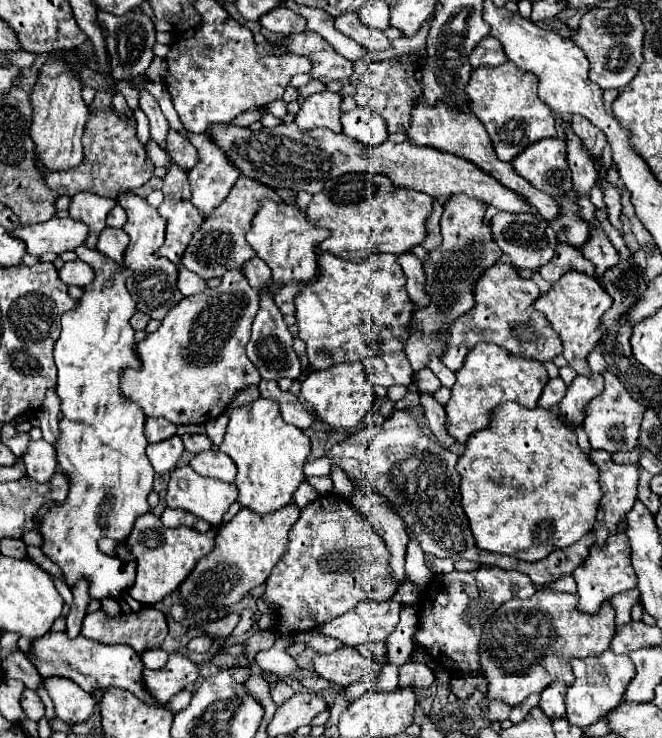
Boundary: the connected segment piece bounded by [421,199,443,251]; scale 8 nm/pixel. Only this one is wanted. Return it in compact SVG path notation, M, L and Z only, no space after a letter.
M439 199L439 203L433 205L433 213L427 217L427 237L421 243L427 251L441 245L441 233L439 233L439 217L441 217L441 213L443 213L443 205L441 205L441 199Z

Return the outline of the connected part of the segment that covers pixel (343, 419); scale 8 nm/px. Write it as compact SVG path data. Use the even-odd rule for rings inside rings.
M341 363L341 365L333 365L329 369L311 373L301 385L301 397L313 407L315 415L323 423L327 423L335 429L347 429L347 427L355 427L363 421L365 413L369 411L369 407L375 399L375 393L373 393L373 385L361 363Z

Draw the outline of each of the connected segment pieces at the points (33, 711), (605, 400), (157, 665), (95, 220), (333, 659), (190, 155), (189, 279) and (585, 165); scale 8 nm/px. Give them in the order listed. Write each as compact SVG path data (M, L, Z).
M25 689L25 691L23 691L21 707L23 707L23 711L27 713L27 717L33 719L33 721L39 721L39 719L45 715L45 707L43 707L39 695L37 695L35 691L31 691L31 689Z
M605 371L603 373L605 379L605 389L601 395L597 395L587 409L587 417L585 417L585 433L589 437L591 449L601 449L601 451L633 451L637 447L637 437L639 437L639 425L641 425L641 417L645 413L645 407L639 401L633 401L633 397L629 397L629 391L621 385L621 381Z
M163 649L145 651L145 653L141 655L141 659L143 659L143 663L145 663L147 669L161 669L161 667L165 667L165 663L167 663L167 651L163 651Z
M81 191L71 197L69 217L75 221L83 221L89 227L89 237L85 241L87 247L93 249L97 245L97 237L105 229L105 217L113 207L115 207L115 199L87 191Z
M341 647L339 651L333 651L329 655L317 653L313 659L313 667L319 677L339 687L349 687L351 683L357 683L361 677L371 673L371 661L367 661L353 647Z
M169 127L169 133L165 137L165 153L183 169L193 169L193 165L197 163L197 151L191 145L189 139L185 139L179 131Z
M181 265L181 267L179 267L177 287L179 287L179 291L181 291L185 297L189 297L189 295L197 295L197 293L201 293L203 289L207 289L207 283L205 283L205 279L197 277L197 273L191 273L189 269L185 269L185 267Z
M565 121L563 125L563 133L565 133L565 145L567 145L567 163L569 169L573 173L573 187L577 189L577 193L581 195L589 195L593 183L597 181L597 169L595 169L595 161L589 157L589 153L581 147L579 139L575 137L569 121Z

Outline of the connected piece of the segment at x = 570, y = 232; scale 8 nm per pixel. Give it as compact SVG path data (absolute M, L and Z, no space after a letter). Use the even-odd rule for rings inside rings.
M559 199L559 205L565 217L557 217L557 221L549 221L549 225L555 229L559 241L581 247L589 239L591 227L579 217L579 207L573 199Z

